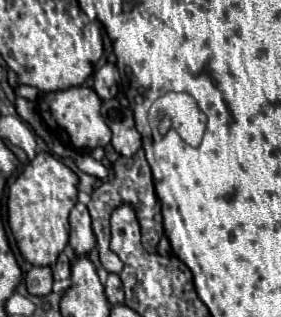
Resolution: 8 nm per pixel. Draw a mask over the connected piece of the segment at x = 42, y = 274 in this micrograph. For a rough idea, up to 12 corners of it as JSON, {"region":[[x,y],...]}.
{"region":[[33,267],[25,275],[31,295],[51,293],[53,273],[49,267]]}

